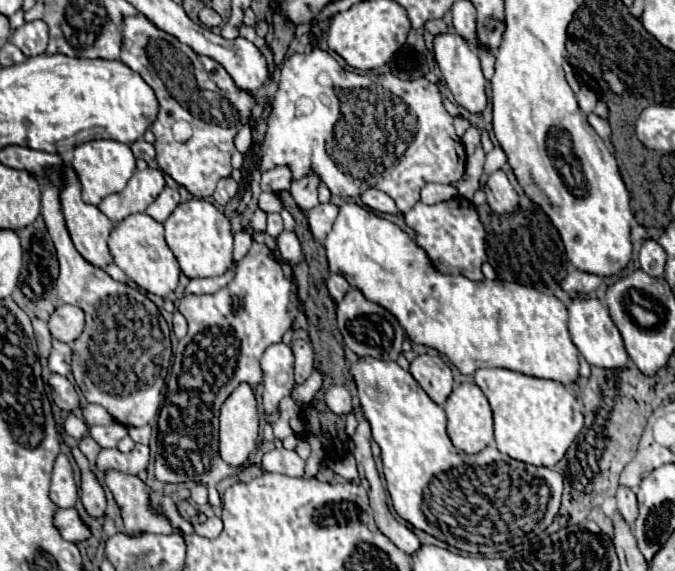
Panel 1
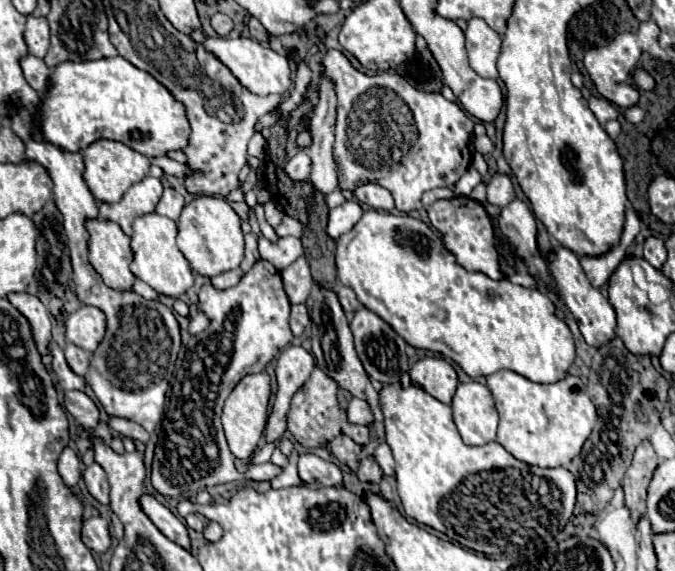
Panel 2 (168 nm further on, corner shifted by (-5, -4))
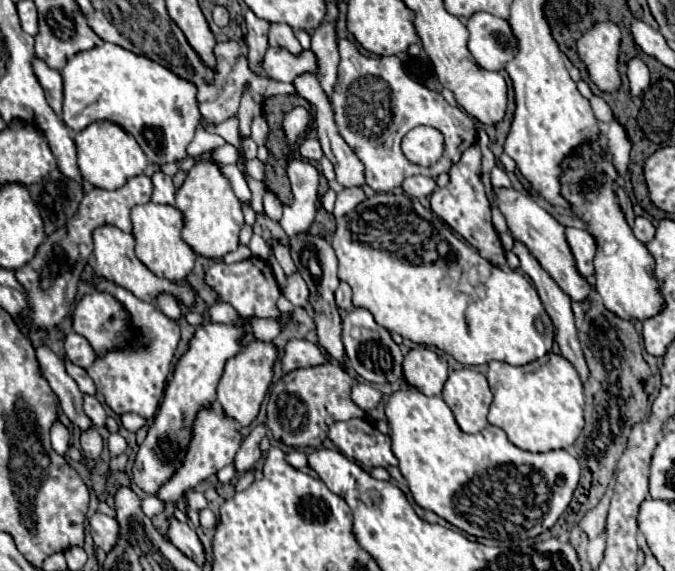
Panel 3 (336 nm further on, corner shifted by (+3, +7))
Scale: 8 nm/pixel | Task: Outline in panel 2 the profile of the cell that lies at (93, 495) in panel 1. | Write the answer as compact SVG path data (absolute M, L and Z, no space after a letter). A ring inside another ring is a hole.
M93 463L85 469L83 473L85 485L89 489L89 493L101 503L101 505L109 505L109 483L107 483L107 475L101 469L101 465Z

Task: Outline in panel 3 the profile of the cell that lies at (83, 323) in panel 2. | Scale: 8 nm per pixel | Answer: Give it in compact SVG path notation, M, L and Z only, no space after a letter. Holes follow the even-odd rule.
M91 292L81 298L73 314L73 330L85 336L91 348L103 356L107 348L119 348L123 340L127 340L127 316L123 316L123 304L115 300L115 296L107 296L107 292Z

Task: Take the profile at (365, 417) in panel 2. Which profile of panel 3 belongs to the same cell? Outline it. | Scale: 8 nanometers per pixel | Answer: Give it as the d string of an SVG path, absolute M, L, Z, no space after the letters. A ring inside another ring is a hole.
M363 382L363 384L353 386L351 398L353 398L353 402L355 402L361 410L369 412L369 410L373 410L373 408L383 400L383 394L381 394L377 388L373 388L371 384L365 384L365 382Z

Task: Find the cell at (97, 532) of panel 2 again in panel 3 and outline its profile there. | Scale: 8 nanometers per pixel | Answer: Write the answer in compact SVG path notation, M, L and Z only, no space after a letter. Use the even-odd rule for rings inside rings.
M95 512L93 518L89 520L91 524L91 536L95 540L95 544L105 550L111 552L111 548L115 546L115 540L119 538L119 524L115 518L109 518L101 512Z

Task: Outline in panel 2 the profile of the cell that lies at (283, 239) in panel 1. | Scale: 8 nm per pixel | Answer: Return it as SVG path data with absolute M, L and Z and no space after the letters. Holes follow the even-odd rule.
M299 257L295 263L291 263L287 269L283 269L281 277L283 277L283 285L285 285L285 293L287 293L289 301L305 303L311 293L311 287L313 287L309 263L305 261L305 257Z

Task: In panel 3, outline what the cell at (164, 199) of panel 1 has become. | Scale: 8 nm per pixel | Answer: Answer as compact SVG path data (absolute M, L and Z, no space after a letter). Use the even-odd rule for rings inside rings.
M161 170L151 176L153 180L153 196L151 202L157 204L175 204L175 186L169 176L165 176Z

